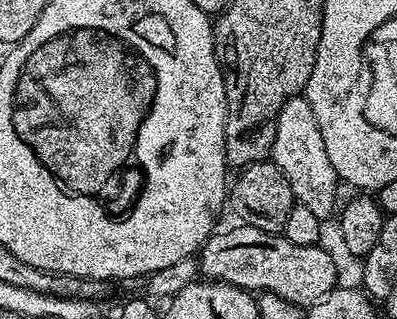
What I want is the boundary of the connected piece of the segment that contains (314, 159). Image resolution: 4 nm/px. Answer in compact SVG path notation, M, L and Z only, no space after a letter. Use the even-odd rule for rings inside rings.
M304 95L291 97L278 111L270 159L280 168L282 175L286 175L286 183L290 183L292 196L302 207L314 211L314 215L322 219L328 219L332 208L334 213L337 208L338 178L326 153L326 144L323 142L318 120L314 117L314 111L311 110L311 105Z

